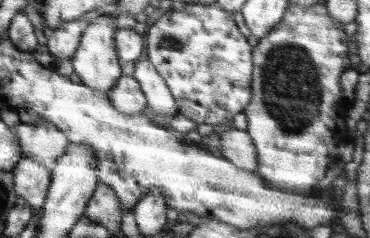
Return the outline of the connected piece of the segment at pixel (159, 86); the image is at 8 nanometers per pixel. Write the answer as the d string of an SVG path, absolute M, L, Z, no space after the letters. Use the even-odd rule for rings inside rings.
M150 60L136 61L134 76L142 85L148 99L147 112L166 114L170 119L178 114L178 104L171 94L166 80L161 76Z

